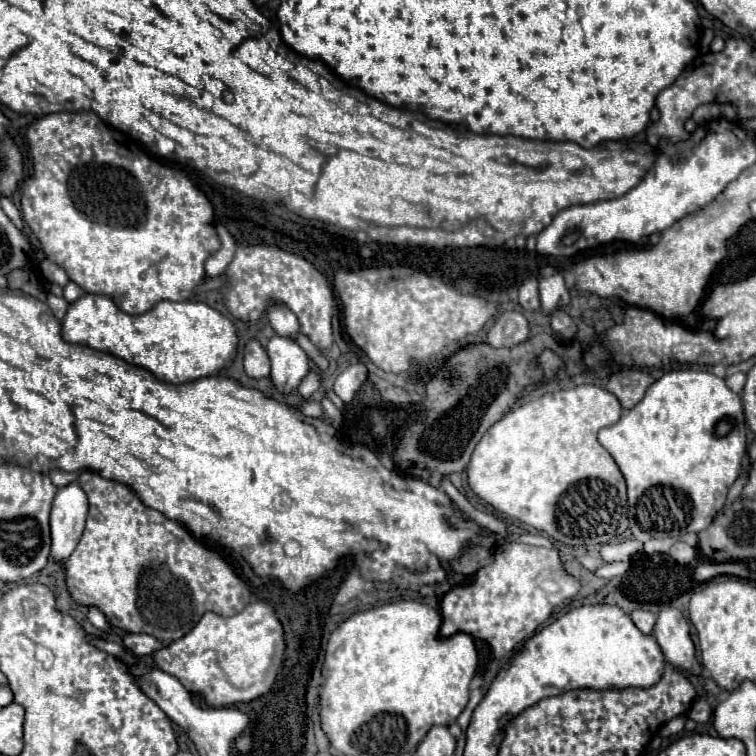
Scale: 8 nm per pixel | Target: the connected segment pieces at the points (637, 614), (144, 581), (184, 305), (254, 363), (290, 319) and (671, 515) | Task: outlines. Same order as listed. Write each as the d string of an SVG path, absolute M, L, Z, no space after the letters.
M636 609L636 611L632 611L632 613L630 613L630 617L632 617L634 625L636 625L642 633L646 633L646 635L650 635L650 633L652 633L654 623L656 623L656 617L654 617L650 611Z
M84 471L78 477L78 483L88 495L90 511L80 543L64 561L66 587L74 603L82 607L98 607L116 629L126 633L148 633L162 643L172 643L190 633L206 611L236 615L254 599L248 583L242 581L216 551L196 541L182 523L146 507L132 487L104 479L92 471Z
M86 293L68 307L62 337L68 343L106 351L126 359L126 363L146 367L160 381L174 385L216 375L234 361L238 351L234 323L202 301L160 301L142 315L128 315L110 297Z
M248 341L244 347L244 371L252 379L262 379L270 375L270 359L266 355L266 349L256 341Z
M274 305L272 309L268 309L268 321L280 337L296 339L298 333L300 333L300 325L298 325L296 315L282 305Z
M675 369L671 370L658 381L654 381L648 389L646 389L646 395L644 399L628 409L618 423L610 425L610 427L604 427L600 433L598 433L598 441L602 443L602 447L614 457L614 461L618 463L624 479L626 479L626 485L628 485L628 519L630 519L630 529L632 529L632 535L634 539L638 541L648 541L648 539L666 539L666 537L682 537L686 533L698 533L702 529L706 529L714 515L724 507L726 503L726 493L730 489L730 485L736 481L738 473L740 473L740 463L742 463L742 457L746 453L746 423L744 423L744 411L742 411L742 401L740 401L740 395L734 393L724 379L712 375L710 371L692 371L692 369Z

